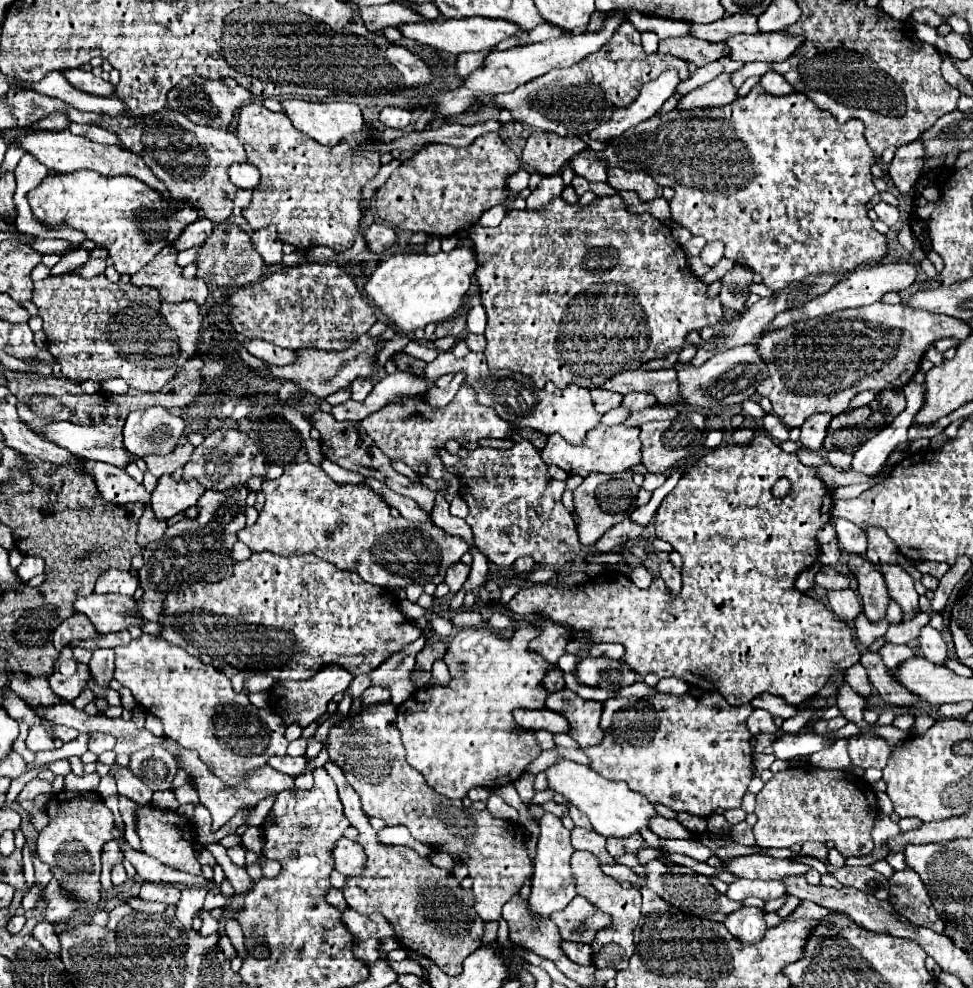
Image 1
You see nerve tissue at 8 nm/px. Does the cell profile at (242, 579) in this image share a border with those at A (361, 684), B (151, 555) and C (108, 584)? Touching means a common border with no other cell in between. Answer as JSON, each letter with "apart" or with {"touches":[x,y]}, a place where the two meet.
{"A":{"touches":[361,673]},"B":{"touches":[189,586]},"C":"apart"}

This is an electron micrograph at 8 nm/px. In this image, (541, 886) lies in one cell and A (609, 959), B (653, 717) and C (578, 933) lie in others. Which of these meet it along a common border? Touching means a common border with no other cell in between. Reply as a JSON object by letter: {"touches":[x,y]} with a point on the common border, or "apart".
{"A":{"touches":[573,874]},"B":"apart","C":{"touches":[565,906]}}

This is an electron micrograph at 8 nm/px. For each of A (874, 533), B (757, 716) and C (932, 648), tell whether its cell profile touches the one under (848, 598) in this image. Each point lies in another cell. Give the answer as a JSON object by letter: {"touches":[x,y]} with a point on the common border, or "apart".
{"A":"apart","B":"apart","C":"apart"}

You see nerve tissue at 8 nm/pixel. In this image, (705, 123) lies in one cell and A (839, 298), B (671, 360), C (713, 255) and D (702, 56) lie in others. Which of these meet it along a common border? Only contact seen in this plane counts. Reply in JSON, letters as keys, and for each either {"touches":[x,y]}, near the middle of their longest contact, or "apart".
{"A":{"touches":[865,265]},"B":"apart","C":{"touches":[722,244]},"D":"apart"}

